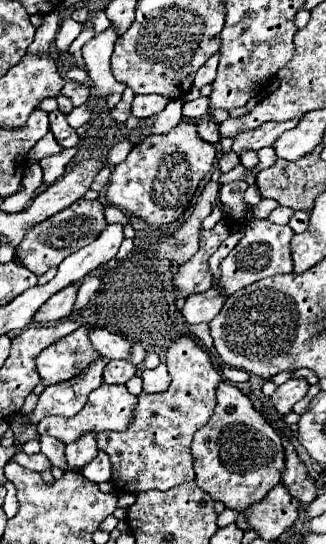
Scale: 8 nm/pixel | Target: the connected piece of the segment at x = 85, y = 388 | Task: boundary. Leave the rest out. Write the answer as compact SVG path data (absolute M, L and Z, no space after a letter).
M105 357L97 359L95 363L91 363L87 367L87 371L83 375L63 381L63 383L49 385L39 395L39 401L37 401L35 409L27 415L27 419L31 417L31 421L37 425L39 419L45 419L49 415L65 415L65 417L77 415L83 409L83 405L87 403L89 393L101 385L101 373L103 373L105 365L107 365Z

